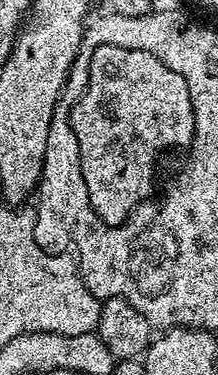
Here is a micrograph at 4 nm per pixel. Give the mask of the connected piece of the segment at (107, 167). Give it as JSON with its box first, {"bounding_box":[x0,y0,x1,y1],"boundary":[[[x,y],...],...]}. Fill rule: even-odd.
{"bounding_box":[69,44,195,227],"boundary":[[[104,44],[102,47],[95,47],[90,51],[89,56],[89,68],[87,70],[87,84],[85,86],[85,92],[80,93],[76,97],[76,102],[71,108],[69,114],[71,129],[77,137],[78,146],[78,160],[81,162],[81,176],[85,179],[86,190],[89,192],[89,202],[93,206],[94,212],[99,218],[107,225],[113,225],[119,227],[130,219],[130,215],[135,211],[142,203],[146,203],[152,196],[153,188],[155,186],[155,176],[157,174],[155,170],[155,162],[160,154],[173,152],[176,150],[183,150],[190,147],[191,140],[195,136],[195,111],[192,106],[192,95],[189,93],[188,83],[185,82],[185,78],[182,78],[181,74],[178,74],[175,70],[170,70],[169,66],[165,66],[163,62],[156,55],[149,54],[148,51],[137,50],[131,47],[121,46],[109,46]],[[145,108],[157,108],[157,116],[161,116],[161,108],[187,108],[187,114],[183,114],[183,122],[181,122],[181,136],[175,138],[175,142],[167,142],[167,136],[163,138],[165,142],[159,140],[157,132],[171,132],[171,130],[155,130],[155,120],[145,120]]]}

